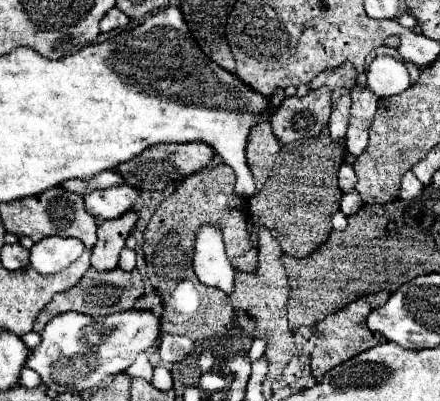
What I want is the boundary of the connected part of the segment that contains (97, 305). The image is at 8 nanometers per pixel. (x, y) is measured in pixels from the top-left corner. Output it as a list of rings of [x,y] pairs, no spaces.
[[[89,269],[83,275],[83,281],[79,281],[79,285],[71,287],[65,293],[55,295],[45,309],[39,313],[39,317],[35,319],[35,327],[33,331],[43,333],[43,327],[47,325],[47,321],[51,321],[55,315],[61,315],[65,311],[77,311],[77,313],[87,313],[87,315],[107,315],[107,313],[117,313],[117,311],[127,311],[133,309],[133,303],[137,297],[143,295],[143,277],[137,269],[133,271],[123,271],[123,269],[113,269],[107,273],[93,273],[93,269]]]

